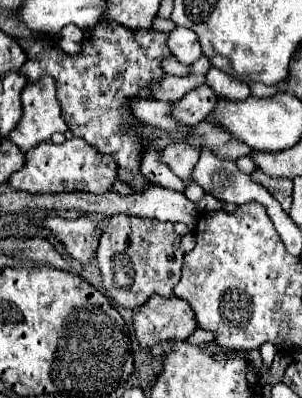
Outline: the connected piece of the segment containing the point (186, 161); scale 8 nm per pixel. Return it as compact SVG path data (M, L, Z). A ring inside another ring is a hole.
M175 141L163 151L163 161L173 169L173 173L181 179L191 179L193 165L197 163L199 149L187 145L185 141Z

